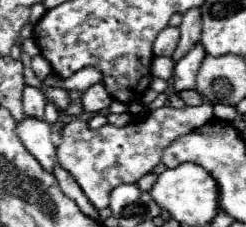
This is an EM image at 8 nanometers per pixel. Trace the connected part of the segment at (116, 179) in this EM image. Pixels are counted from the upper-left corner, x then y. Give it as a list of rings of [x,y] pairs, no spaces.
[[[209,104],[201,106],[185,106],[181,110],[163,106],[153,110],[153,114],[147,120],[127,124],[123,128],[105,124],[97,130],[89,130],[87,122],[81,118],[71,120],[65,124],[61,132],[61,144],[57,148],[57,160],[59,164],[77,180],[85,196],[91,200],[91,204],[101,210],[109,206],[109,192],[125,182],[137,182],[143,174],[153,172],[153,168],[161,162],[163,148],[171,144],[171,140],[177,140],[179,136],[201,128],[213,118],[213,108]]]

